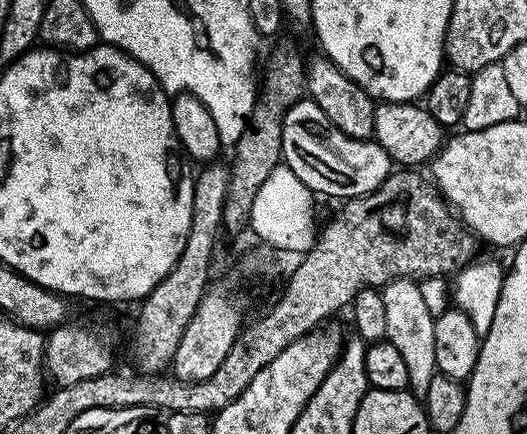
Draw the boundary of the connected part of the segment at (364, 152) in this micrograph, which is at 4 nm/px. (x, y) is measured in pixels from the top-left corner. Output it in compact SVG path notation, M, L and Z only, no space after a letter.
M302 98L284 116L281 126L283 143L282 163L312 192L323 196L336 196L346 202L377 190L391 176L391 155L374 139L349 138L310 98Z

